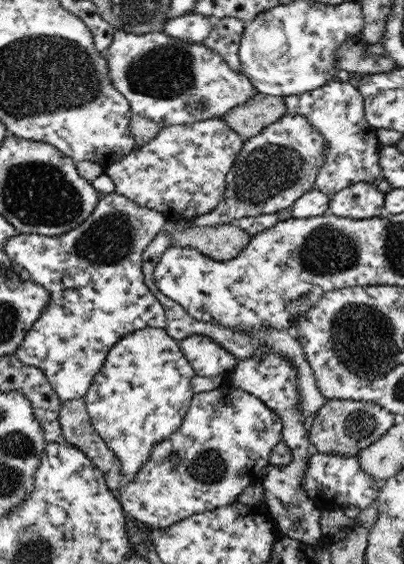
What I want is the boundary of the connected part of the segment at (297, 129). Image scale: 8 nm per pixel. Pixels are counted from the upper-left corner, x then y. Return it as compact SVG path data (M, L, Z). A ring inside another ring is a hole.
M286 114L275 123L264 127L263 132L244 141L243 148L226 176L223 199L212 213L181 219L174 225L183 229L191 226L215 226L231 224L233 220L243 216L277 214L313 189L323 162L323 137L301 115Z

